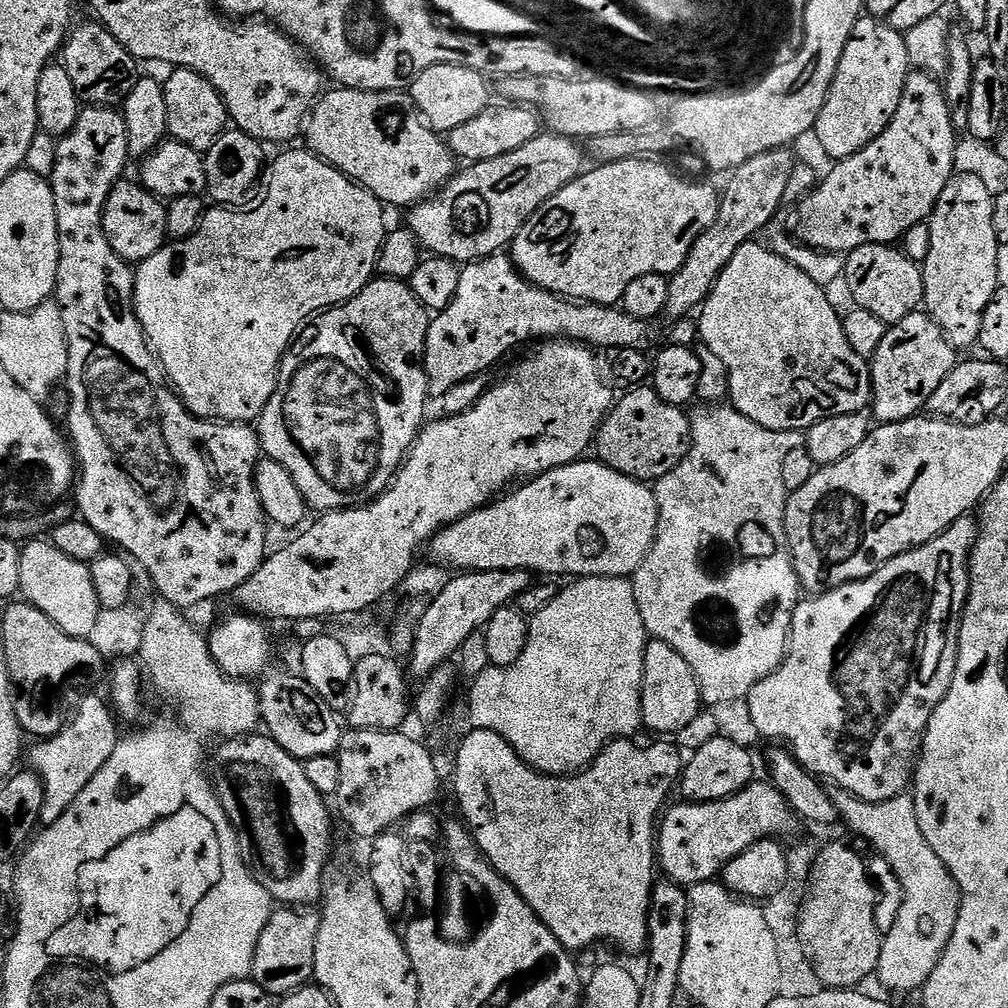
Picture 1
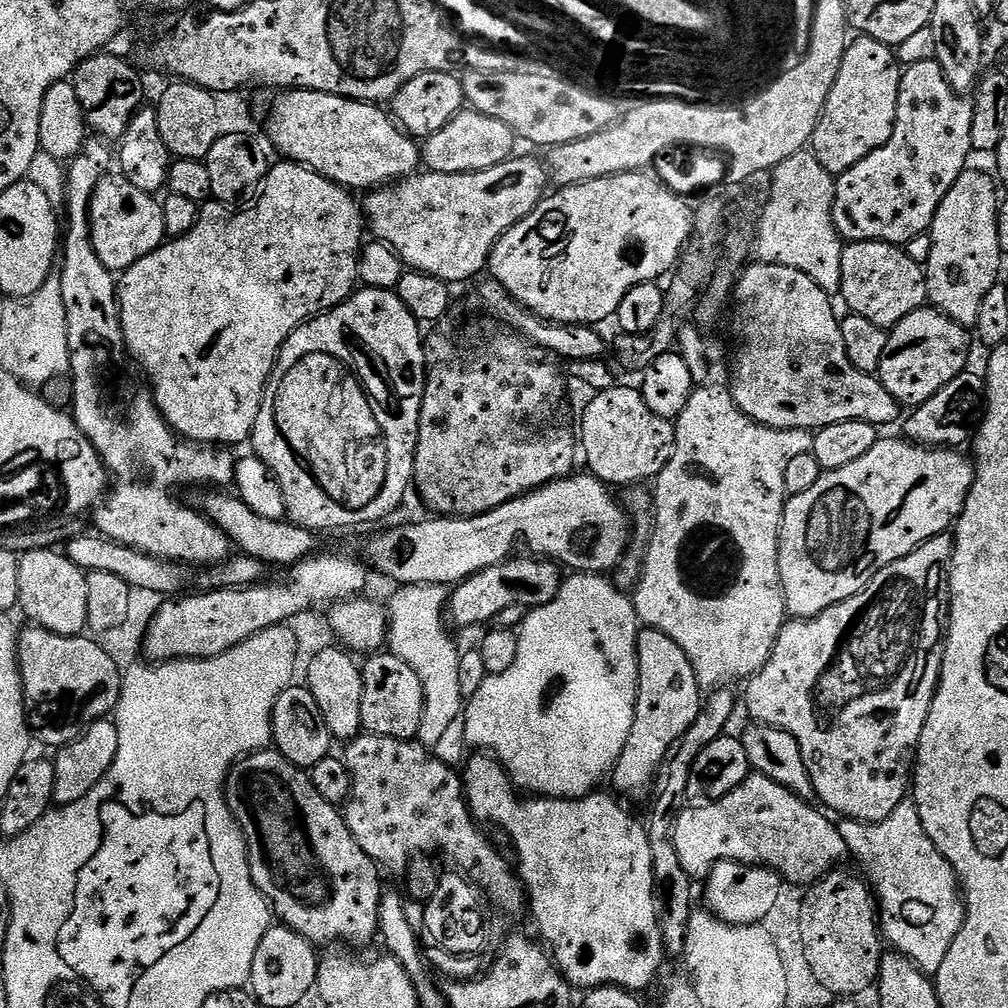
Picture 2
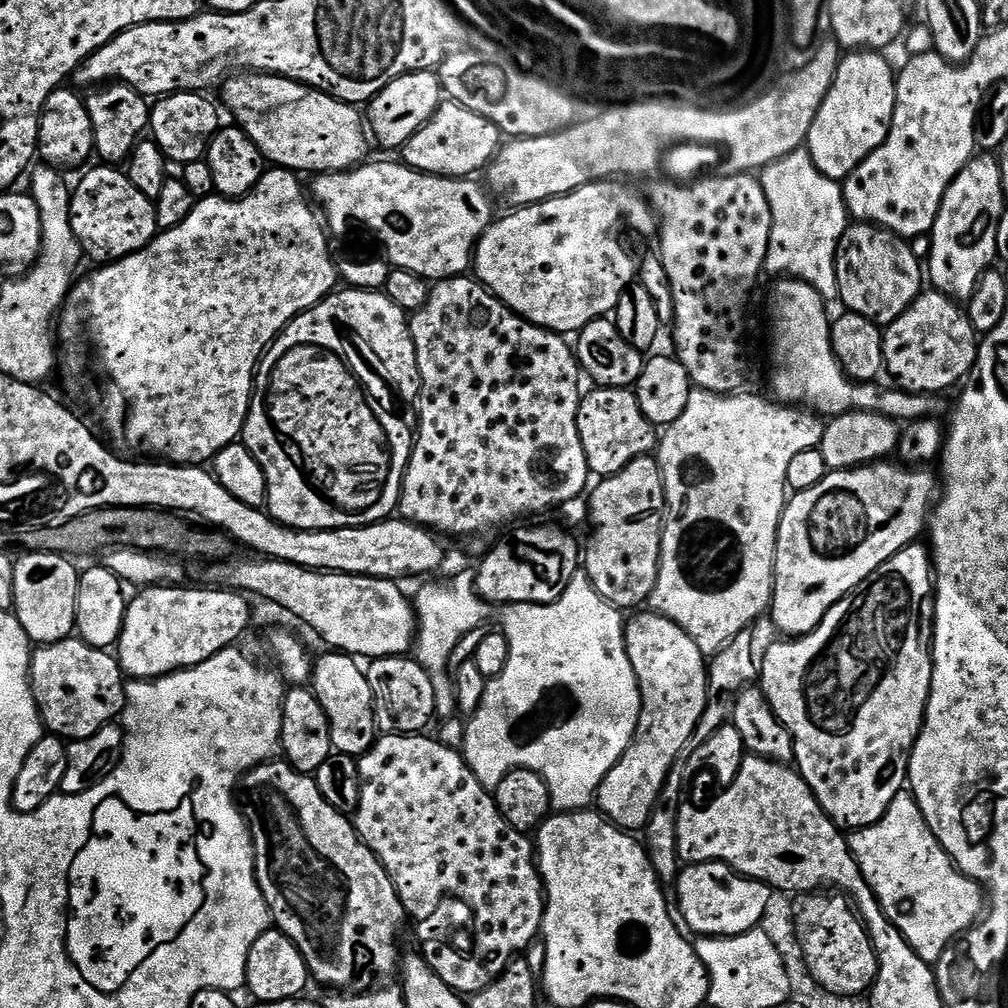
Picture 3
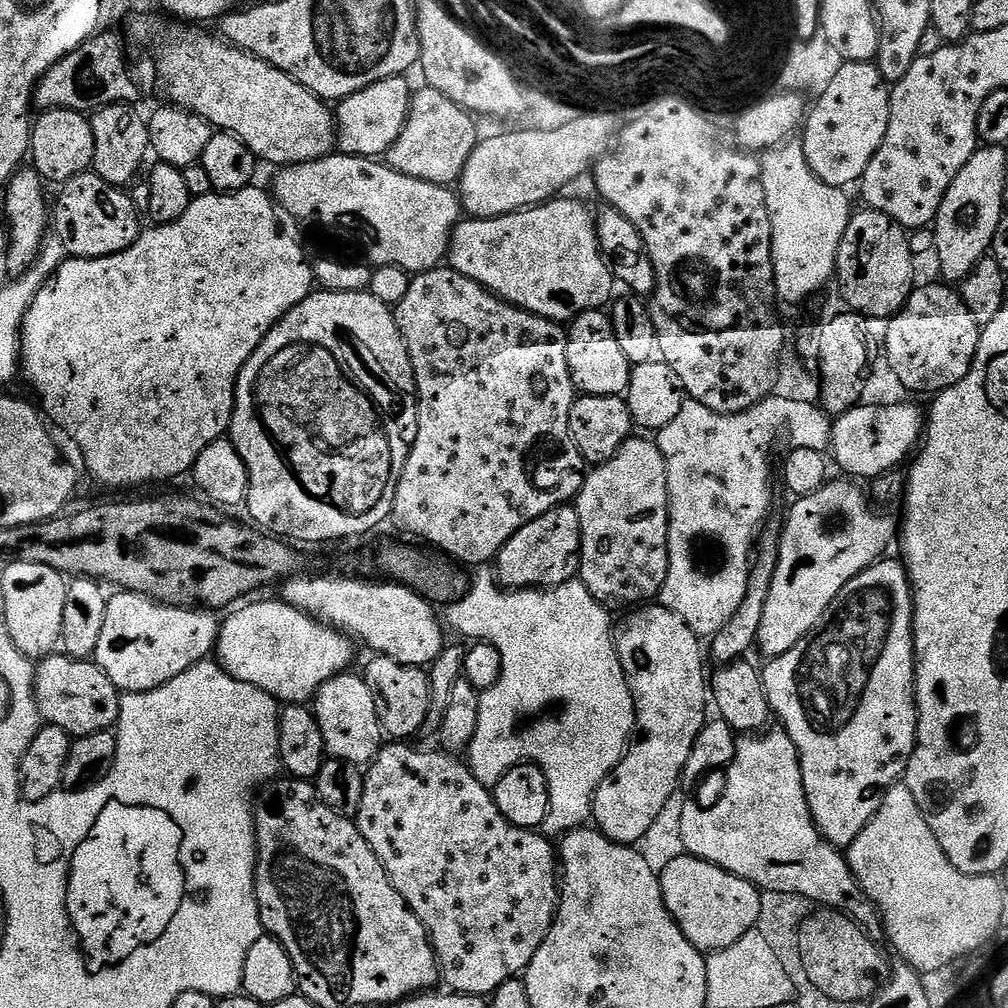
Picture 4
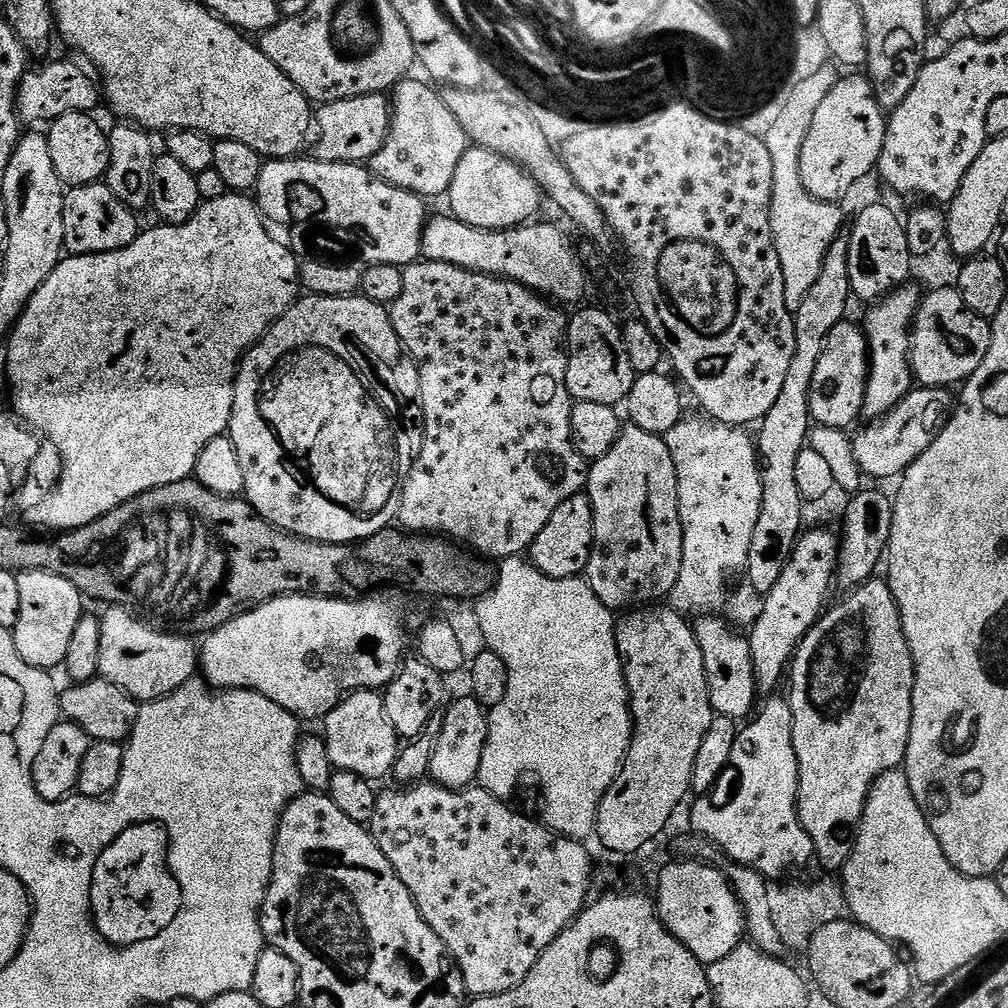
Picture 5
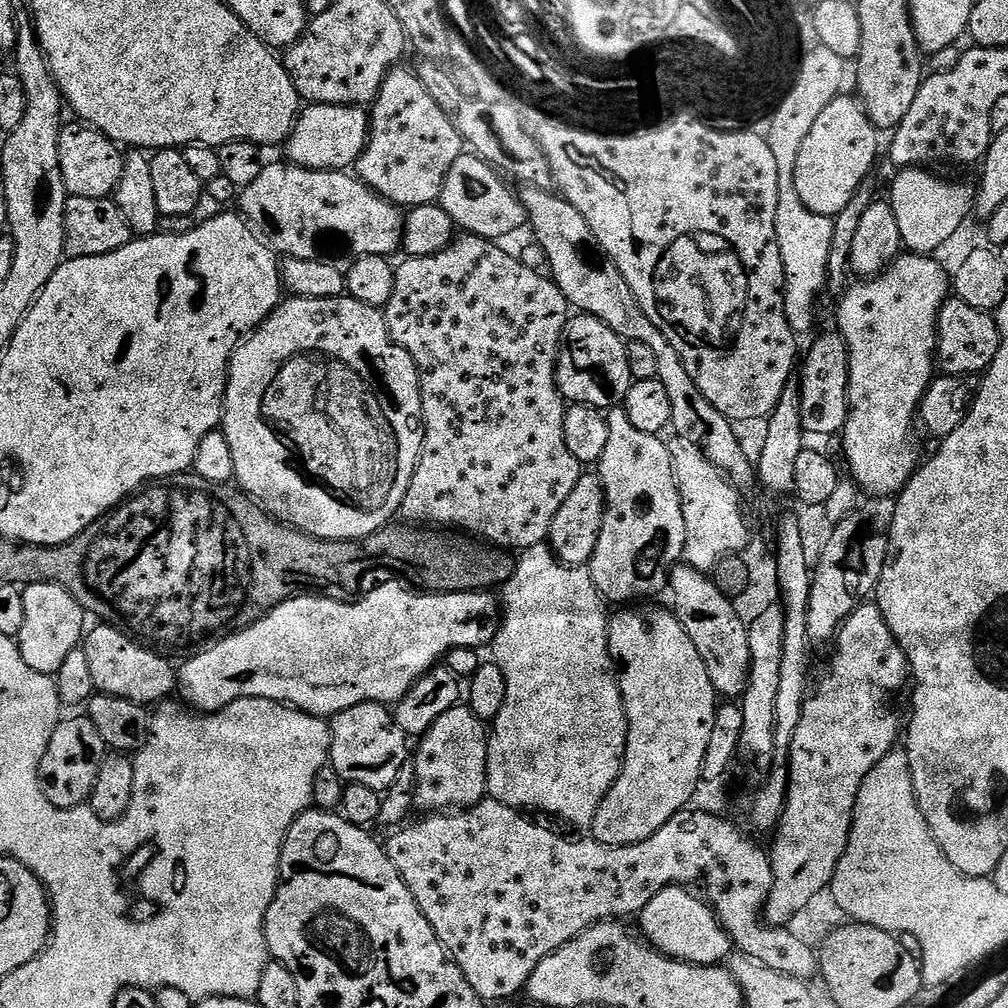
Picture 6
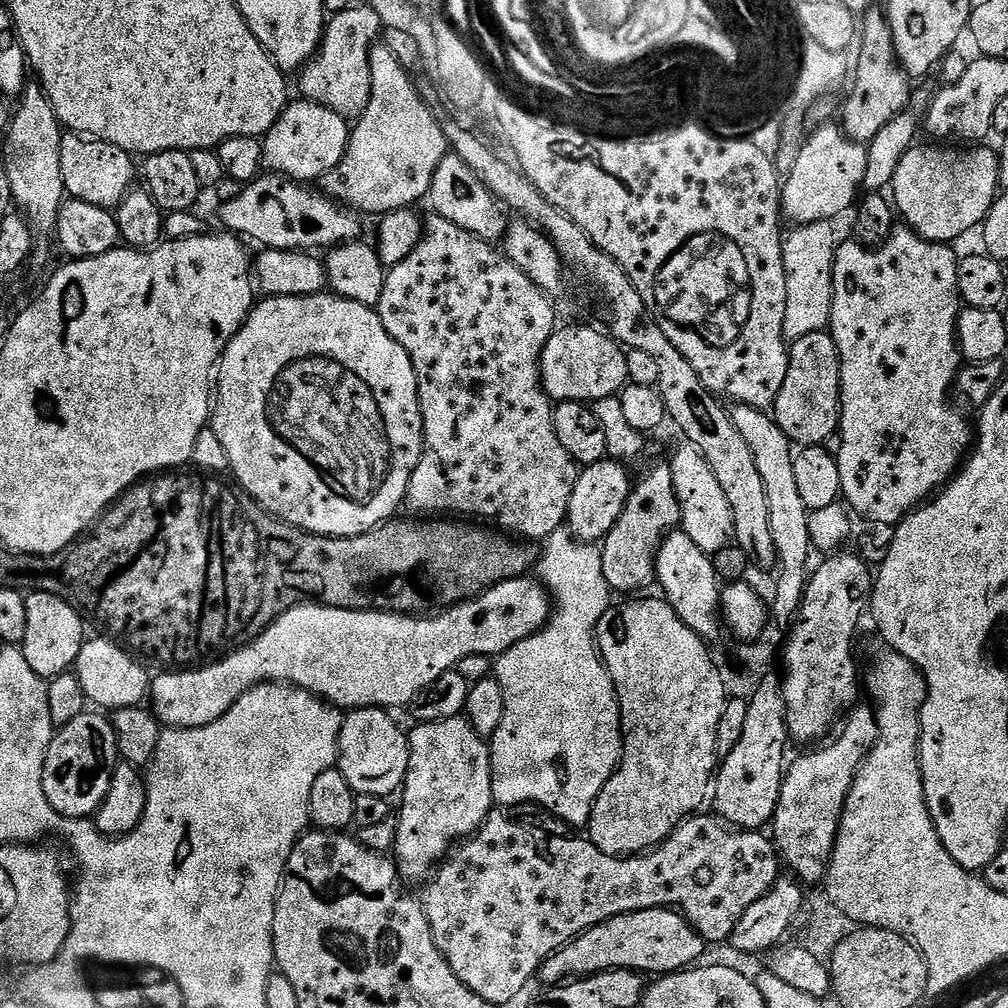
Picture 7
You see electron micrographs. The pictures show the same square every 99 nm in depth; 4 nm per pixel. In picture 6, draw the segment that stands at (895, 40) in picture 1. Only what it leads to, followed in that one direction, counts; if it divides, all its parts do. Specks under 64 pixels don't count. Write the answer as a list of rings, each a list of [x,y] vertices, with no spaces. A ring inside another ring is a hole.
[[[855,95],[836,96],[815,119],[810,134],[807,134],[798,151],[794,170],[794,186],[798,190],[798,198],[802,198],[802,202],[814,210],[814,214],[835,218],[839,212],[846,210],[858,186],[862,186],[862,182],[873,175],[876,155],[882,152],[879,135],[881,133]]]

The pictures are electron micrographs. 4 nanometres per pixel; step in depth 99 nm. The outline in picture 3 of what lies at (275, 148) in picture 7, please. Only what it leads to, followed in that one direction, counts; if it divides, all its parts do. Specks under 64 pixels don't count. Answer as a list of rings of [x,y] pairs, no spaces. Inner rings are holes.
[[[435,71],[411,72],[402,78],[394,78],[366,108],[366,124],[371,135],[380,139],[384,148],[403,149],[404,143],[436,113],[442,103],[440,78]]]

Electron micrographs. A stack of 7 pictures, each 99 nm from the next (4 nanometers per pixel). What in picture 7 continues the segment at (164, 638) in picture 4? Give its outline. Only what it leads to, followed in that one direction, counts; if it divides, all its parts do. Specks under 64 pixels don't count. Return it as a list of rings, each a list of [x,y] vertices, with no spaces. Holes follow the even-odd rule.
[[[107,638],[99,639],[85,639],[74,665],[76,677],[86,694],[89,705],[100,710],[135,708],[143,705],[150,692],[149,669],[133,656],[129,656],[121,645]]]

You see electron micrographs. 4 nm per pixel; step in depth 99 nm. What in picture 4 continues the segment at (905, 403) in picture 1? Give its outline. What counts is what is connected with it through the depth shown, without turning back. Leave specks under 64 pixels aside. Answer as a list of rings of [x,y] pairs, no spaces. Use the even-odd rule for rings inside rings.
[[[921,283],[913,288],[910,298],[904,304],[904,311],[891,317],[886,324],[888,333],[884,336],[884,348],[888,351],[888,364],[892,367],[897,382],[912,392],[935,394],[962,382],[962,378],[966,378],[972,363],[976,361],[976,351],[980,345],[982,326],[974,318],[974,314],[966,310],[966,302],[960,297],[959,291],[947,283],[939,283]]]

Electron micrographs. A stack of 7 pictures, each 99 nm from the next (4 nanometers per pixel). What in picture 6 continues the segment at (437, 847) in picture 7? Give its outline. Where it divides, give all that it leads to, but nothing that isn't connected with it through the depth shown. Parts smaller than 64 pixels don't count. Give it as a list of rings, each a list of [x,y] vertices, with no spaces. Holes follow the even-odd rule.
[[[457,706],[446,710],[430,730],[419,737],[414,748],[414,763],[416,766],[415,807],[421,808],[424,814],[440,814],[445,810],[463,810],[473,808],[485,799],[488,791],[488,737],[489,729],[485,721],[472,713],[467,706]]]

